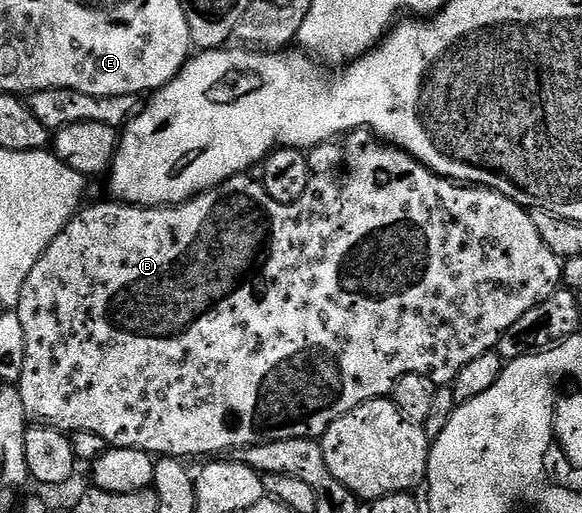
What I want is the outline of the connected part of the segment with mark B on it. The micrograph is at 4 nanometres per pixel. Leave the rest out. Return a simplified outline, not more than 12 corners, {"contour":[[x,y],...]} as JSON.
{"contour":[[353,130],[296,202],[85,205],[29,419],[153,456],[455,379],[564,280]]}

